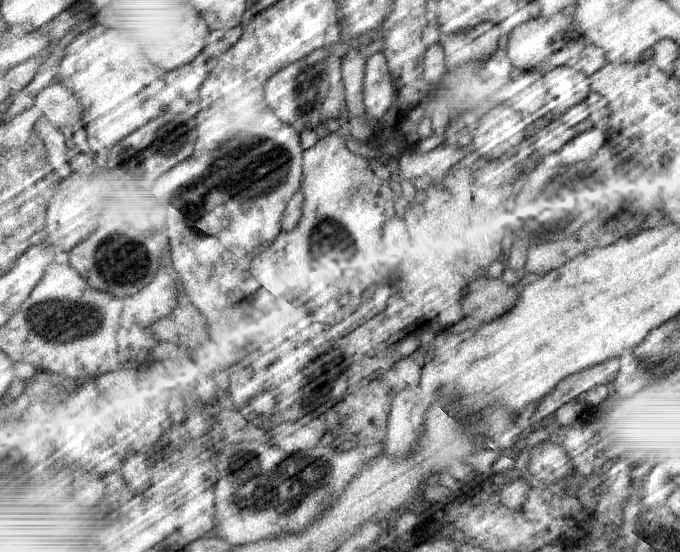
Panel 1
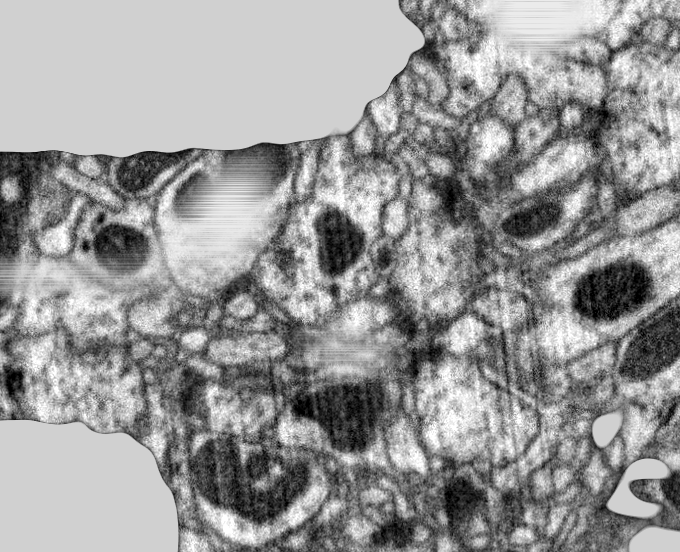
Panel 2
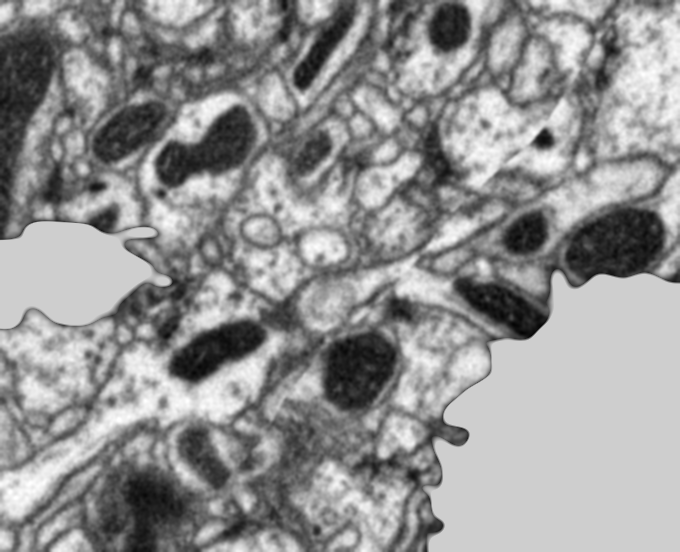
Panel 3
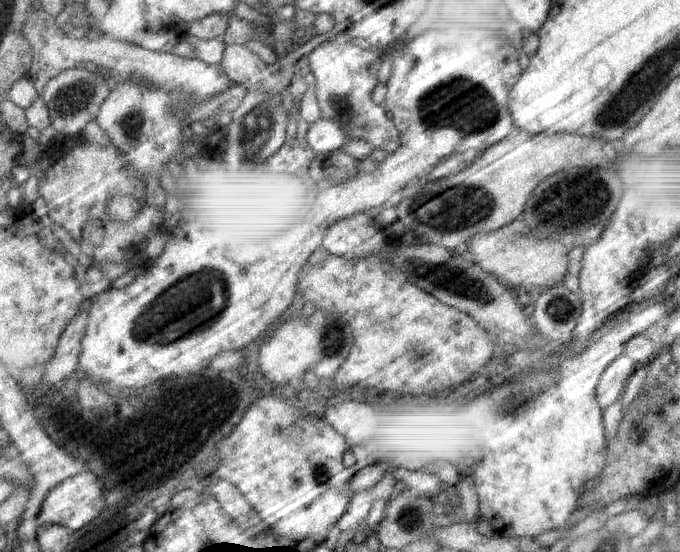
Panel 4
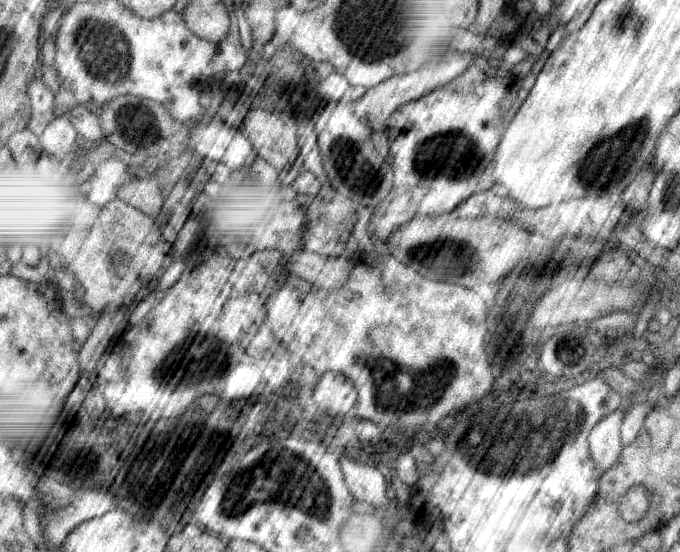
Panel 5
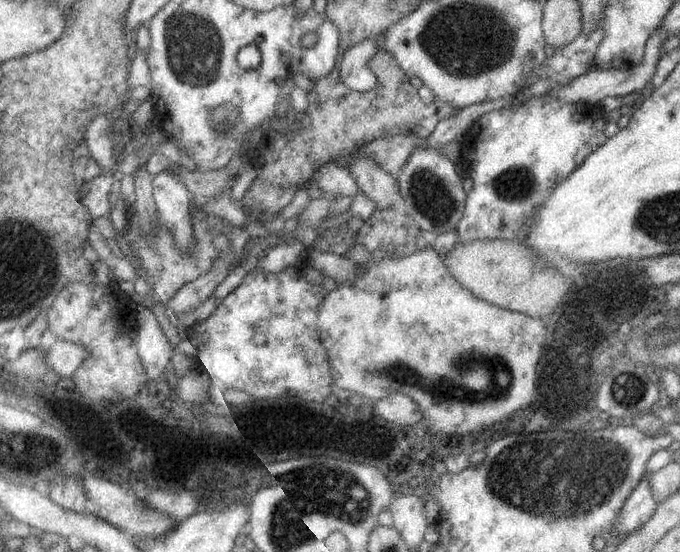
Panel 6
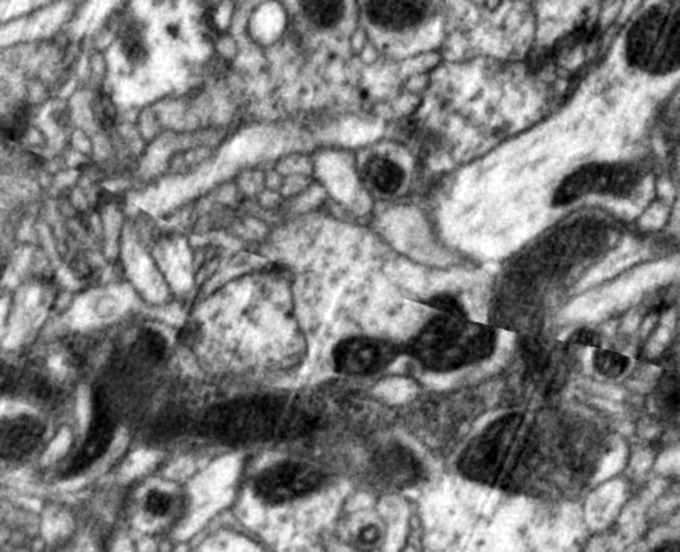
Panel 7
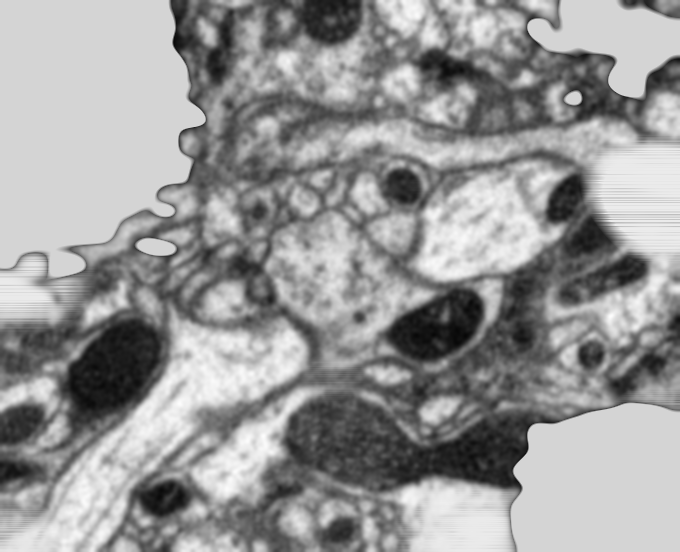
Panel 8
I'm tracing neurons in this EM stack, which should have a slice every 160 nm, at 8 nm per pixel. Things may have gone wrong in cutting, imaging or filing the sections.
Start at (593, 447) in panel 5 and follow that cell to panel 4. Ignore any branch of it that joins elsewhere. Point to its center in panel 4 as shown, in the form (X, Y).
(608, 389)

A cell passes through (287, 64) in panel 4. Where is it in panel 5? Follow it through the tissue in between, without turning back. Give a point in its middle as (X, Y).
(273, 135)

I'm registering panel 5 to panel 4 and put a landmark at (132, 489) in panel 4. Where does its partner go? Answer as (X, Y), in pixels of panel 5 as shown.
(139, 537)

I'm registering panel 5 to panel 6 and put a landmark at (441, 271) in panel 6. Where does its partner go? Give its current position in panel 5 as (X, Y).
(368, 249)

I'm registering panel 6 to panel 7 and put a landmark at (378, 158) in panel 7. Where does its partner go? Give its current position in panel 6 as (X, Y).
(428, 188)

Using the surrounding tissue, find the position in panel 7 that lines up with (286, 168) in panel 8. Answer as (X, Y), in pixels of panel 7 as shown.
(272, 162)

